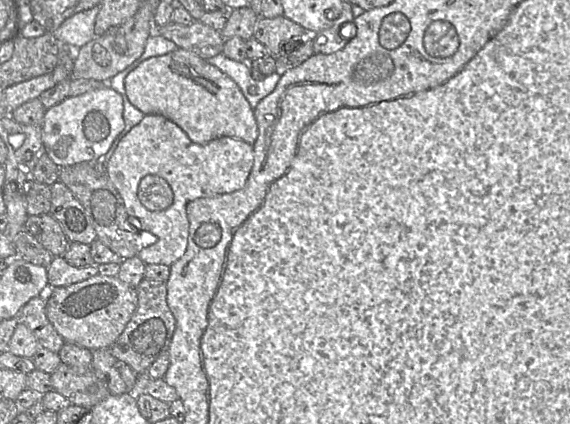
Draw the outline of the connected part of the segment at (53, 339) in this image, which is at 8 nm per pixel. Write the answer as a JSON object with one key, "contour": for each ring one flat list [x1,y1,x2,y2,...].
{"contour":[[45,296,29,300,20,310,17,320,33,333,42,348,58,353,64,345,63,338,47,318]]}

